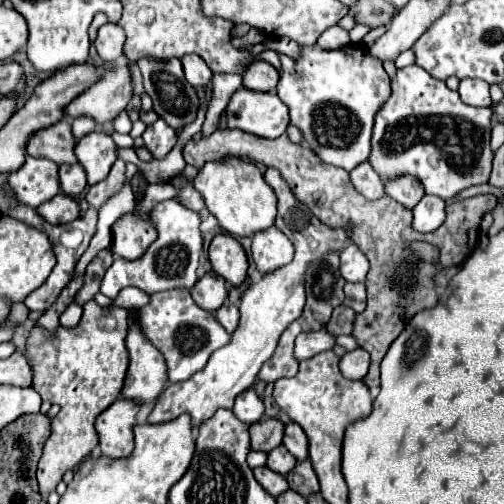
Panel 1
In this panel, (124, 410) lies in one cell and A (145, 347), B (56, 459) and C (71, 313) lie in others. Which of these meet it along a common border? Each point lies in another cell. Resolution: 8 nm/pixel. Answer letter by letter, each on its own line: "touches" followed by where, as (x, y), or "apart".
A: touches (130, 400)
B: touches (96, 419)
C: apart

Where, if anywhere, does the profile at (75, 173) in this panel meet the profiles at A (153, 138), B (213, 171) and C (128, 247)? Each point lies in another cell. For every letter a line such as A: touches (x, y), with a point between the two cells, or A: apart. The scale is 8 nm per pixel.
A: apart
B: apart
C: apart

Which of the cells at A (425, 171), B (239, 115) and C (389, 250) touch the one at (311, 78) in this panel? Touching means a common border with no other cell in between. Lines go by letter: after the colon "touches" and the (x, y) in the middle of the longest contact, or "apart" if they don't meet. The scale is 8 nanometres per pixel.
A: touches (374, 119)
B: touches (284, 104)
C: touches (323, 160)

